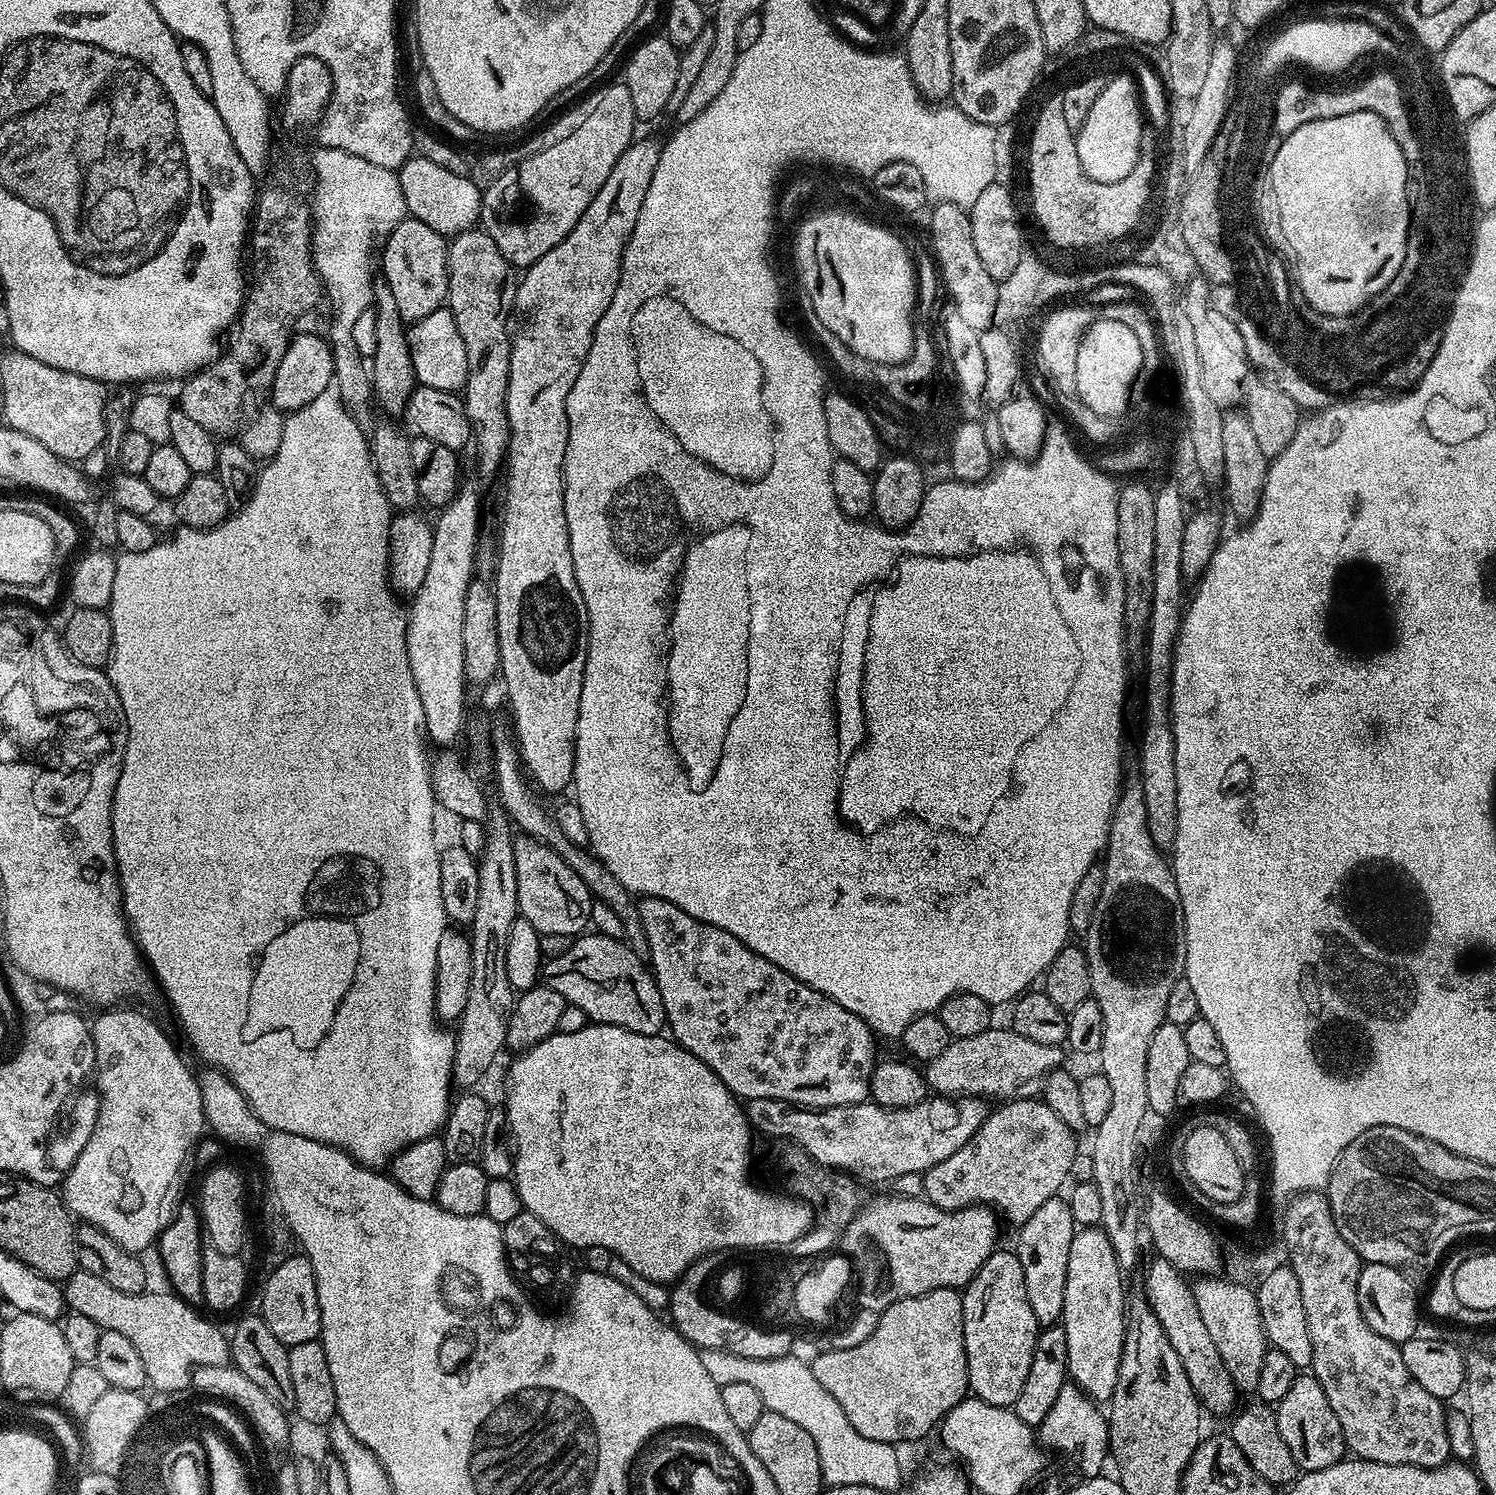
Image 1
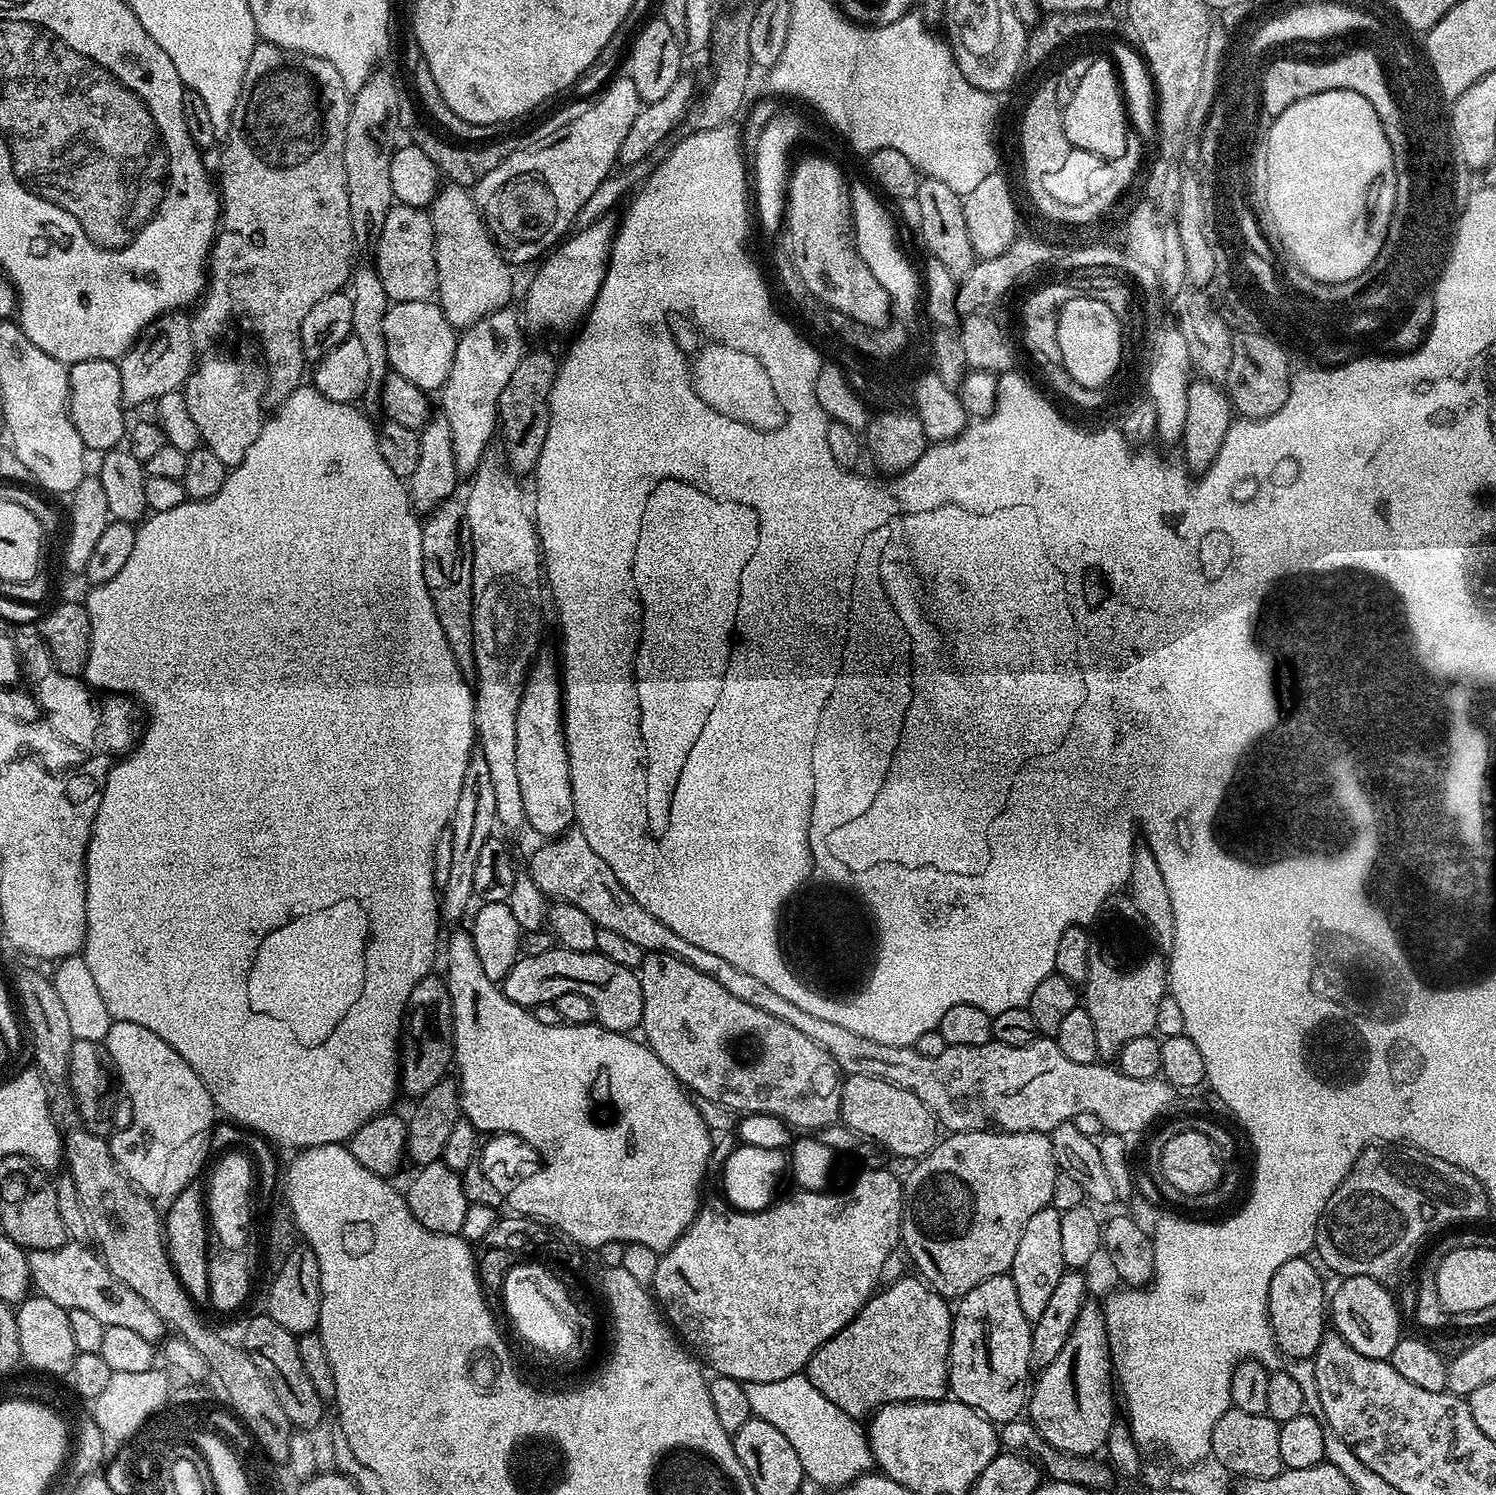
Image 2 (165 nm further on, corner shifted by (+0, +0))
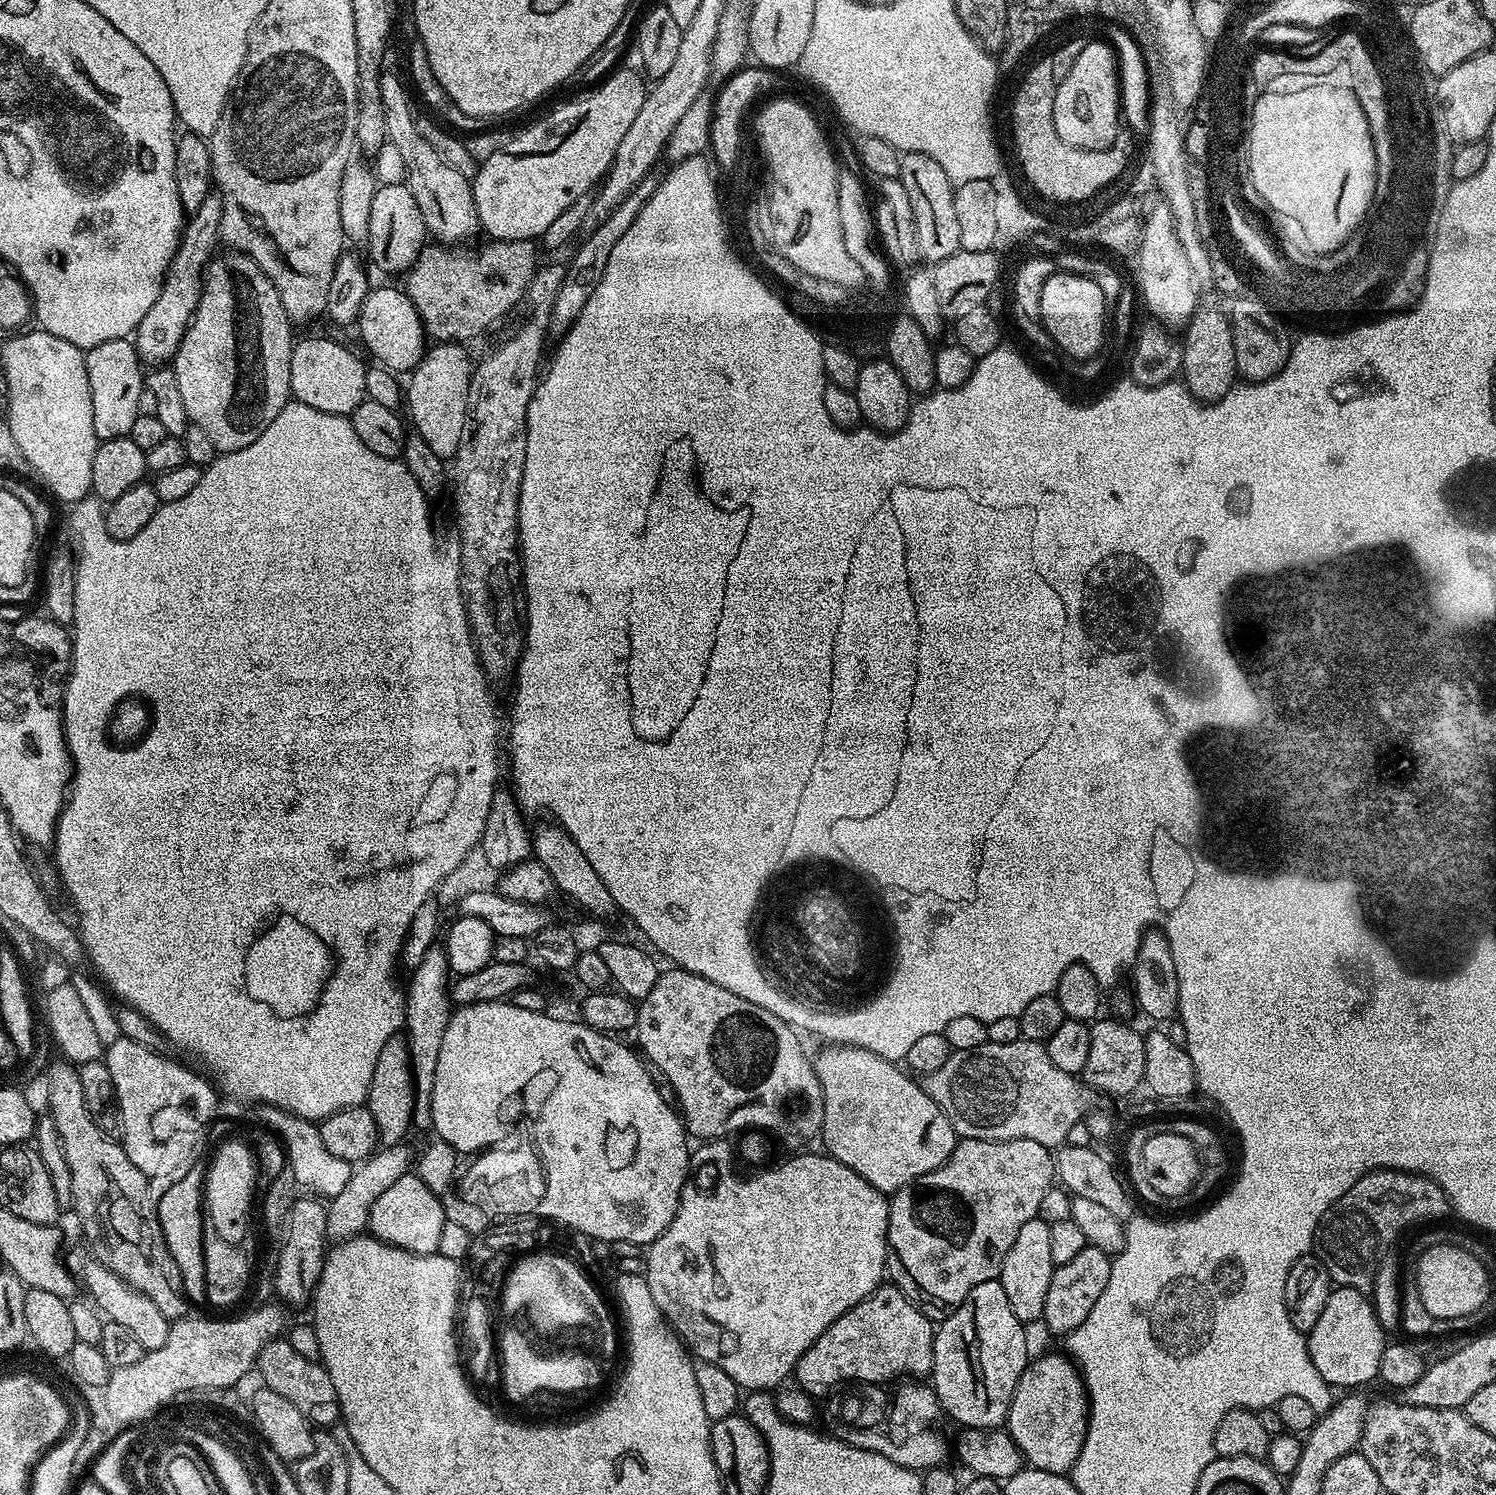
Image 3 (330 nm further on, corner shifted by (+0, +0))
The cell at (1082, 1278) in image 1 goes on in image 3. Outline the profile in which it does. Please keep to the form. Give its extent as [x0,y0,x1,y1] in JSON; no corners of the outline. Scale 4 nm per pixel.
[1006,1355,1088,1476]

